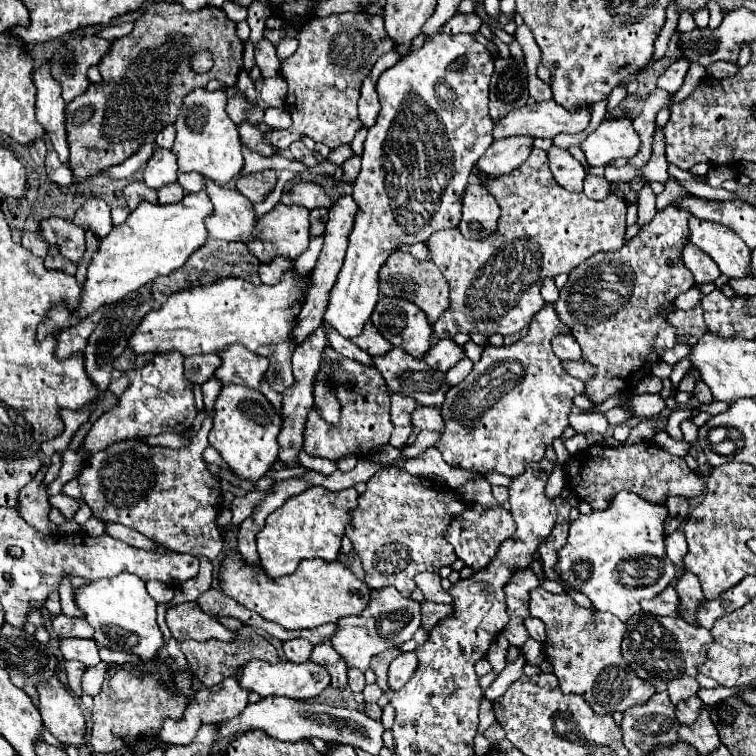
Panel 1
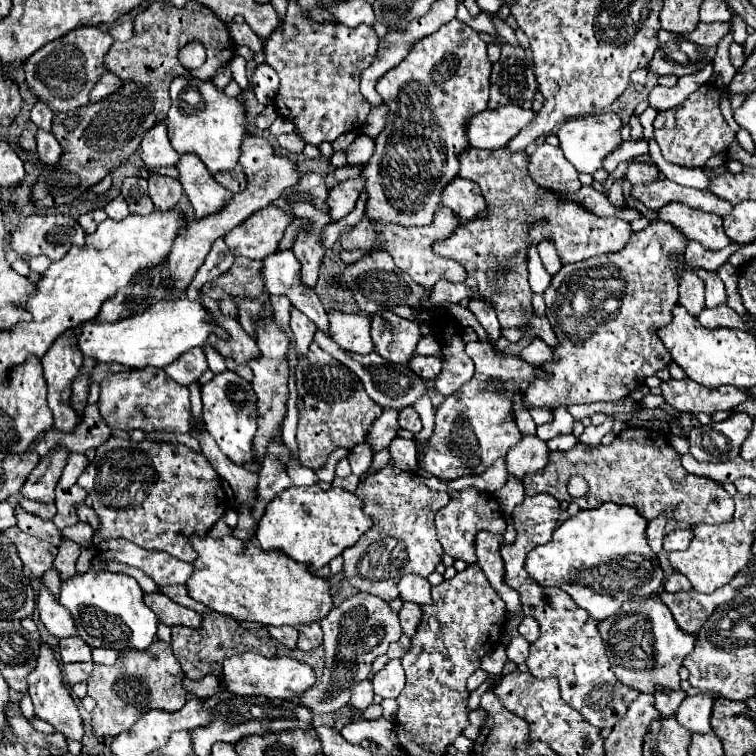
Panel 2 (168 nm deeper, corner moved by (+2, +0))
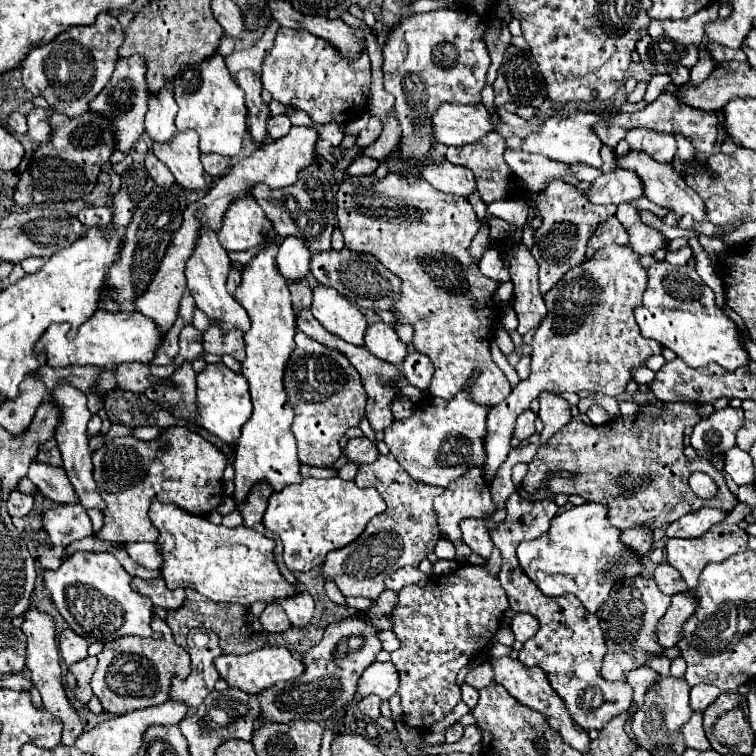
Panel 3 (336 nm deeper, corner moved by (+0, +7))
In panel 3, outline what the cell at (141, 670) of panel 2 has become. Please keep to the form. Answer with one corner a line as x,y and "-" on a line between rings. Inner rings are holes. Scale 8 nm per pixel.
154,615
154,621
152,621
152,631
154,635
144,639
144,637
118,637
110,643
104,645
104,651
98,655
98,667
92,675
92,691
94,695
100,699
104,711
110,715
110,717
118,717
118,715
126,715
126,711
134,711
134,709
144,709
144,707
152,707
152,705
160,705
160,703
166,703
170,699
170,683
172,683
172,677
178,677
178,679
186,679
190,675
190,657
186,653
184,647
178,647
174,643
174,637
172,637
172,631
170,627

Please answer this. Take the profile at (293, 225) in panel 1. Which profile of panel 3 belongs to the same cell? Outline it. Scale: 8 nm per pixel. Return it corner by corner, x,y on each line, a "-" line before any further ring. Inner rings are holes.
246,195
230,205
224,215
218,239
226,251
246,251
264,243
264,231
272,231
270,219
252,195

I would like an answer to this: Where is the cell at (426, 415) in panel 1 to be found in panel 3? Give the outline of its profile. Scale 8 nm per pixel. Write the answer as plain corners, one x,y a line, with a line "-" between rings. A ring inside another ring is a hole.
394,399
392,403
392,415
396,421
402,421
402,419
408,419
412,413
414,413
414,403
410,403
410,399

